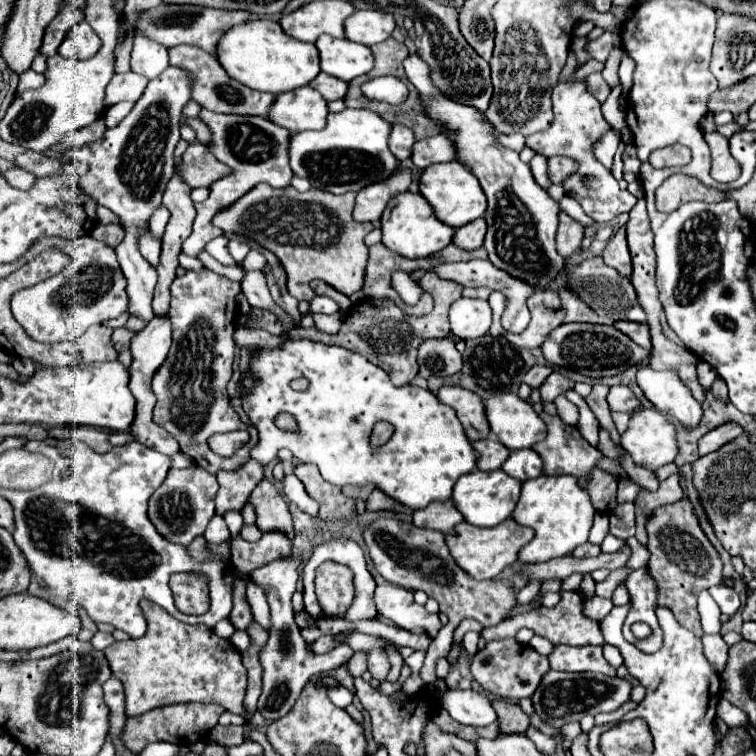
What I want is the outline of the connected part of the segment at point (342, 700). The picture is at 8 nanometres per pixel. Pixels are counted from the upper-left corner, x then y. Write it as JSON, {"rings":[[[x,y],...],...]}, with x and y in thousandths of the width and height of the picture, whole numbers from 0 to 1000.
{"rings":[[[446,903],[446,906],[430,906],[433,909],[433,917],[435,917],[435,925],[443,930],[443,933],[448,933],[448,935],[459,935],[464,927],[467,927],[467,919],[464,919],[464,914],[462,911],[456,911],[451,903]]]}

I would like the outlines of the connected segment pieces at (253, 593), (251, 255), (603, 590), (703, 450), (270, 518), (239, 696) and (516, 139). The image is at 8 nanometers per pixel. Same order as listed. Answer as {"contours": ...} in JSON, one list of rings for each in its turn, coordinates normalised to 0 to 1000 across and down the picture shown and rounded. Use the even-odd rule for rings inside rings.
{"contours":[[[[332,769],[327,771],[327,798],[329,798],[329,803],[332,803],[332,811],[335,811],[335,816],[337,816],[337,821],[348,829],[348,832],[353,832],[356,827],[356,800],[353,800],[353,792],[351,792],[351,787],[348,787],[348,779],[345,776],[340,776],[337,771],[332,774]]],[[[329,332],[324,345],[319,348],[319,353],[321,356],[348,356],[351,353],[351,340],[345,335],[340,335],[340,332]]],[[[829,750],[824,753],[816,753],[816,755],[808,755],[808,761],[798,769],[798,771],[790,771],[790,779],[787,779],[787,787],[790,790],[800,790],[800,792],[808,792],[808,784],[813,782],[813,776],[829,766],[835,755]]],[[[956,560],[951,565],[946,565],[943,570],[933,573],[927,581],[925,581],[925,602],[935,602],[946,594],[951,594],[954,589],[970,583],[975,575],[980,575],[983,567],[978,560]]],[[[348,634],[335,647],[329,663],[337,668],[343,702],[351,702],[351,700],[377,700],[377,705],[382,705],[382,713],[388,713],[385,679],[380,676],[377,663],[364,649],[364,644],[358,642],[358,636]]],[[[192,800],[194,813],[194,837],[189,843],[152,848],[139,858],[139,869],[143,873],[149,896],[155,896],[164,907],[165,914],[165,946],[181,948],[189,946],[197,938],[229,933],[229,930],[287,930],[295,933],[306,943],[316,943],[324,951],[329,948],[321,938],[321,922],[327,911],[327,885],[319,877],[319,864],[308,858],[308,853],[298,845],[290,845],[282,832],[271,827],[250,827],[229,819],[208,800]]],[[[657,173],[652,176],[652,181],[657,181],[657,187],[663,187],[668,194],[676,194],[681,200],[689,200],[694,194],[694,181],[687,179],[687,176],[679,176],[679,179],[660,179]]]]}

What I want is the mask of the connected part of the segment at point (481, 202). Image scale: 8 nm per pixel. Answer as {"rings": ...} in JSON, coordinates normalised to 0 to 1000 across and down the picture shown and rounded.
{"rings":[[[607,213],[594,216],[573,216],[560,224],[560,231],[554,237],[554,255],[565,263],[565,269],[573,274],[573,282],[581,292],[591,295],[594,300],[610,300],[631,287],[636,287],[644,276],[642,255],[626,229]]]}

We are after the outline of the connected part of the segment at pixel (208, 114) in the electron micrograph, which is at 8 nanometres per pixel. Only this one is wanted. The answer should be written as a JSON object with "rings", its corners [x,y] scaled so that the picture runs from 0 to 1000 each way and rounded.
{"rings":[[[266,144],[263,157],[279,171],[279,187],[274,189],[274,197],[292,216],[303,218],[308,224],[308,229],[303,234],[284,239],[276,247],[279,255],[269,269],[258,269],[261,287],[258,287],[255,308],[250,311],[250,316],[245,316],[245,324],[239,324],[239,332],[250,340],[261,340],[269,332],[269,327],[274,324],[274,319],[295,311],[292,303],[279,298],[279,287],[287,279],[303,274],[308,266],[321,261],[340,242],[356,242],[358,247],[380,247],[388,234],[388,226],[382,221],[382,205],[380,205],[380,194],[382,194],[382,173],[380,171],[361,165],[351,155],[295,152],[295,149],[282,149],[274,144]]]}

